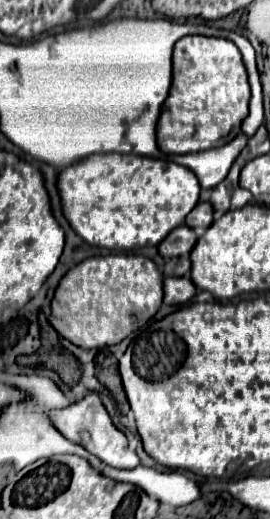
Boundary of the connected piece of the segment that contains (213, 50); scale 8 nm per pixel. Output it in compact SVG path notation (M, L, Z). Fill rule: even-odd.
M202 35L182 37L174 45L170 95L164 101L164 107L158 119L158 129L156 129L158 149L168 155L170 153L194 153L194 151L204 151L204 149L220 147L228 143L240 133L240 125L244 117L248 115L248 101L250 101L248 75L246 75L242 55L234 43L230 43L228 39L202 37Z

